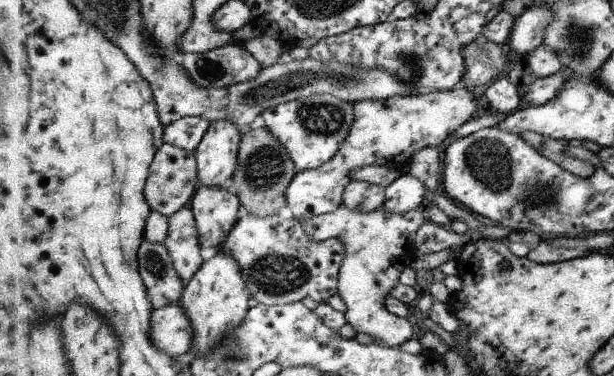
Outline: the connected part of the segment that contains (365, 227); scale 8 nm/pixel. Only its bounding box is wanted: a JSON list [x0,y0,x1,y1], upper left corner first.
[301,205,427,347]

